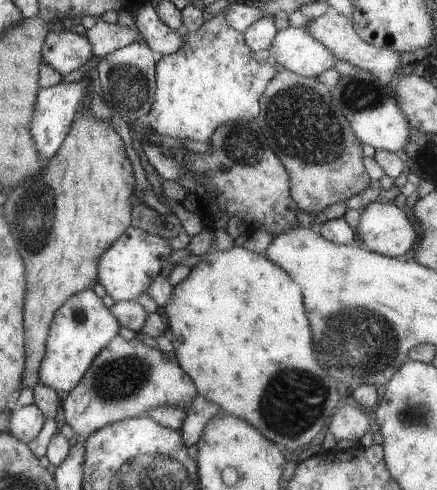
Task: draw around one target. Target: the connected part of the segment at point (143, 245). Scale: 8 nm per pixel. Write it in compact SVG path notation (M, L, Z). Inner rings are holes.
M128 228L101 254L98 260L96 282L101 284L114 302L133 301L147 291L149 283L159 274L165 258L171 252L169 240L158 237L141 229Z

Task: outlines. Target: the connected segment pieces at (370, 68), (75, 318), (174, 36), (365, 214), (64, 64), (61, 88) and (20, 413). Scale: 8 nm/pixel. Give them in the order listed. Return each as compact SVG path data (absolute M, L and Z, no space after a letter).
M326 10L324 14L312 18L302 29L307 32L311 38L318 40L325 46L335 60L348 62L351 66L373 73L373 76L381 78L382 80L385 80L387 74L397 71L400 53L367 44L364 40L361 40L359 34L357 34L355 28L353 28L351 20L335 10Z
M92 288L73 293L53 315L38 370L38 383L56 390L62 396L72 391L91 366L100 348L109 344L118 329L118 322L93 293Z
M149 1L138 8L133 26L143 42L153 51L165 56L179 50L184 44L181 31L174 31L162 21Z
M375 200L368 203L361 210L359 220L355 234L360 238L363 248L369 249L371 252L386 257L401 258L401 254L405 254L417 240L417 232L413 228L413 224L409 222L407 214L403 210L399 210L397 206L393 206L391 202L382 203Z
M49 27L42 50L43 64L48 64L62 77L80 66L85 66L93 55L91 44L85 35L63 31L52 31Z
M86 76L72 84L61 81L49 88L39 90L31 118L30 130L36 151L41 156L42 161L43 158L47 160L55 155L60 144L66 138L72 126L72 120L77 116L79 108L82 108L82 98L87 96L86 86L88 83L89 78Z
M31 403L11 412L8 432L17 440L27 444L37 436L45 420L46 418L41 414L37 405Z

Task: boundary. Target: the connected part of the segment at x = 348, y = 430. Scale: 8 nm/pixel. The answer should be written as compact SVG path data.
M341 404L333 413L327 432L332 434L335 441L341 439L353 442L369 431L369 425L369 418L363 414L363 409Z

